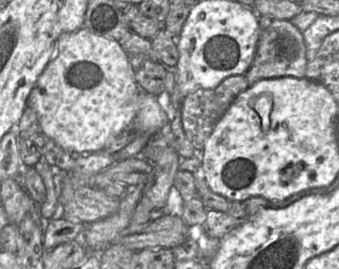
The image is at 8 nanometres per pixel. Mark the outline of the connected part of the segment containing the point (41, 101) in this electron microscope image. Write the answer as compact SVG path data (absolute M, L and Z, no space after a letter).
M82 27L59 37L57 53L39 76L27 106L35 111L47 140L71 153L88 156L103 151L130 125L137 114L140 92L123 46Z

